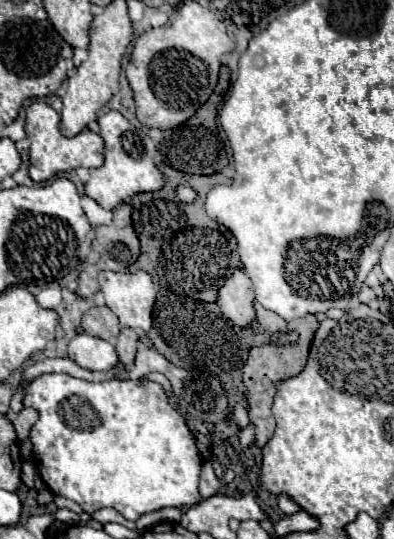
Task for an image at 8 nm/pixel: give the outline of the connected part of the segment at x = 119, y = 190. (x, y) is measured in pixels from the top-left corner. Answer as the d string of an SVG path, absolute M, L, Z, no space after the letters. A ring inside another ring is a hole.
M109 111L101 115L101 137L105 139L105 163L99 169L91 169L91 179L85 185L85 195L93 197L103 209L113 211L127 197L143 191L159 191L163 187L163 175L155 165L157 147L149 139L147 131L131 125L119 111Z

